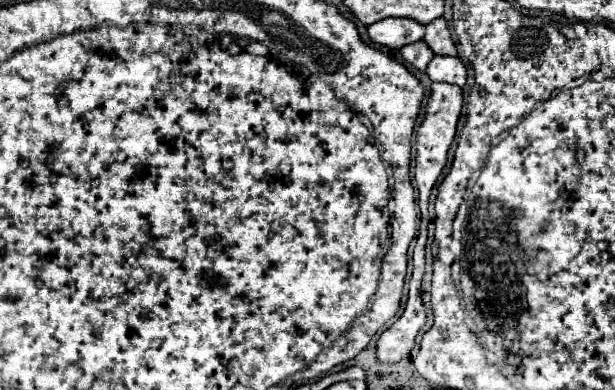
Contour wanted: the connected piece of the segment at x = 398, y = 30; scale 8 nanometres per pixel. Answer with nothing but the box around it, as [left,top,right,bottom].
[368,17,426,49]

